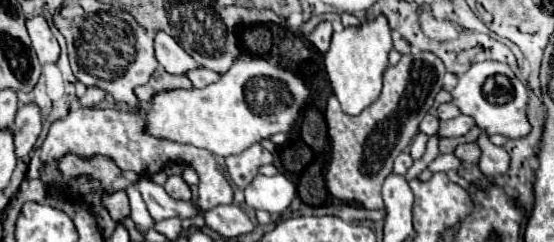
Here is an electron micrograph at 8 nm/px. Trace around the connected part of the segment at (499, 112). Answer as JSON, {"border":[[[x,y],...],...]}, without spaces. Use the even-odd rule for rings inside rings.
{"border":[[[476,62],[470,66],[470,70],[466,74],[462,74],[458,78],[458,84],[456,88],[452,90],[452,104],[458,106],[458,110],[462,114],[468,114],[476,120],[476,124],[486,132],[486,134],[502,134],[506,138],[522,138],[526,134],[530,134],[532,126],[528,122],[528,114],[526,114],[526,108],[528,108],[528,92],[526,92],[526,86],[514,76],[514,72],[510,70],[508,64],[502,64],[502,62]],[[494,74],[504,74],[510,78],[512,86],[514,86],[514,100],[498,106],[498,104],[490,104],[484,94],[482,94],[482,84],[488,76],[494,76]]]}

